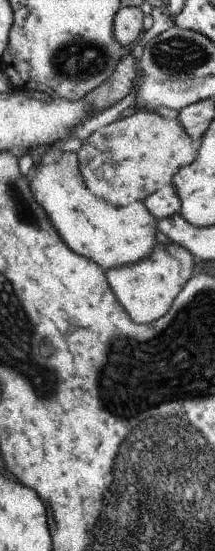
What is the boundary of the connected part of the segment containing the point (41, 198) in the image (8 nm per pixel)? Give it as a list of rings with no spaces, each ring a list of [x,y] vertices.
[[[51,145],[41,156],[38,167],[33,166],[27,177],[30,189],[38,205],[48,213],[51,225],[73,253],[94,261],[104,271],[134,265],[150,257],[157,244],[158,223],[142,201],[124,207],[108,205],[84,185],[77,153],[62,153],[58,151],[58,145]]]

